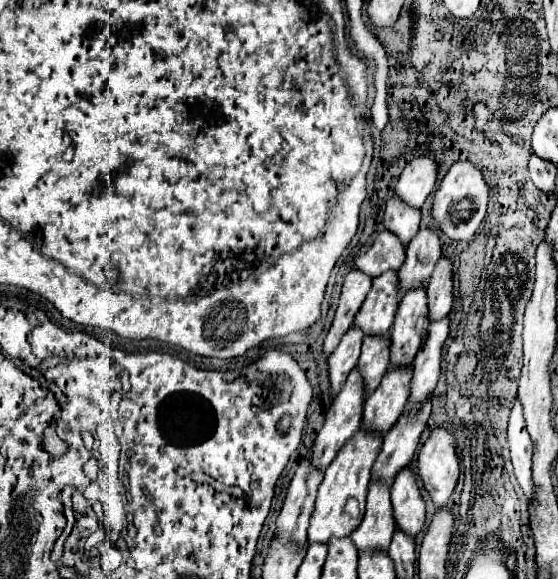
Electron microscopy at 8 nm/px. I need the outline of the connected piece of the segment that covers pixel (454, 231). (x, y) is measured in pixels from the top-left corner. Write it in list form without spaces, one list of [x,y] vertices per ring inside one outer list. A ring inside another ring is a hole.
[[[455,162],[449,172],[445,174],[443,182],[439,184],[435,192],[435,202],[433,202],[433,222],[437,228],[447,234],[451,240],[461,240],[469,242],[475,232],[479,230],[485,212],[487,212],[487,202],[489,202],[489,186],[483,180],[483,174],[479,168],[473,166],[473,162]]]

